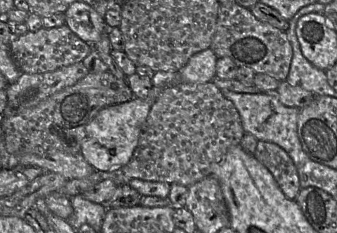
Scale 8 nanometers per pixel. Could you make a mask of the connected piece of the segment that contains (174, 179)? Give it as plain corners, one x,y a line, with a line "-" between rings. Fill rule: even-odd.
214,82
204,84
183,83
166,87
153,103
147,119
142,127
138,145
132,158
125,166
114,171
94,171
91,175
68,180
59,190
63,195
71,198
82,195
96,184
104,180
112,180
119,185
129,184
132,179
152,182
178,183
189,187
201,179
211,175
228,149
239,145
245,132
242,121
235,105
227,100

